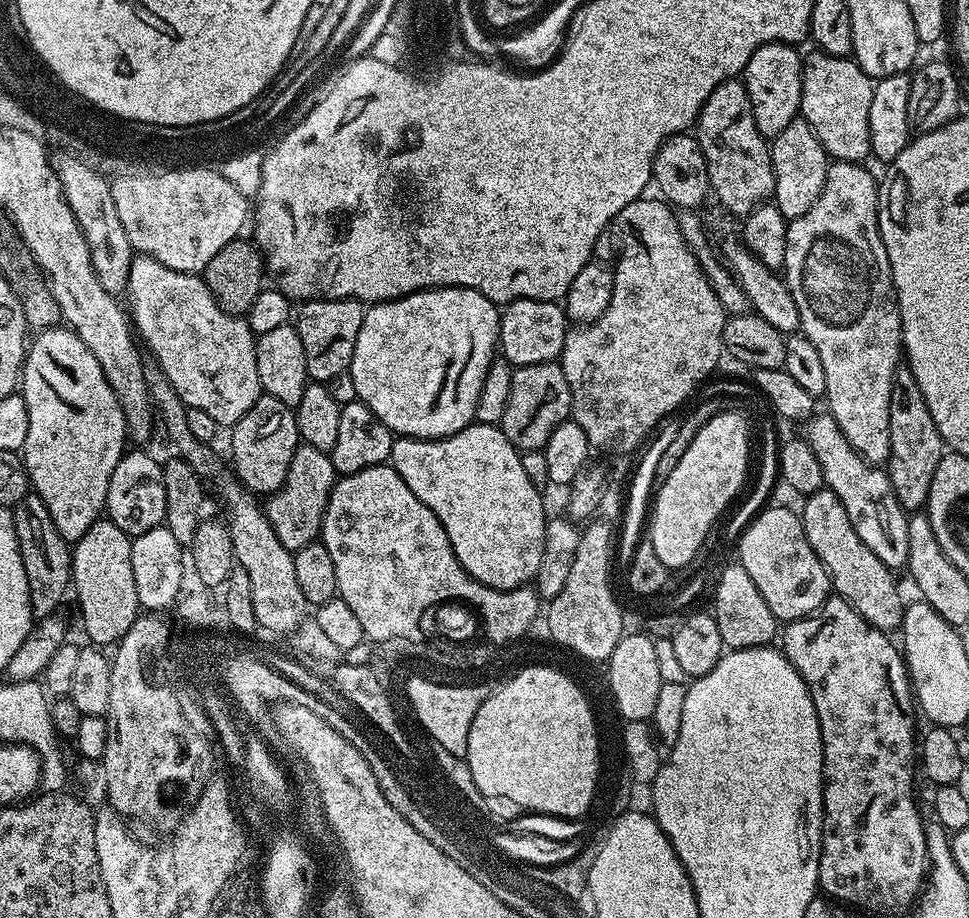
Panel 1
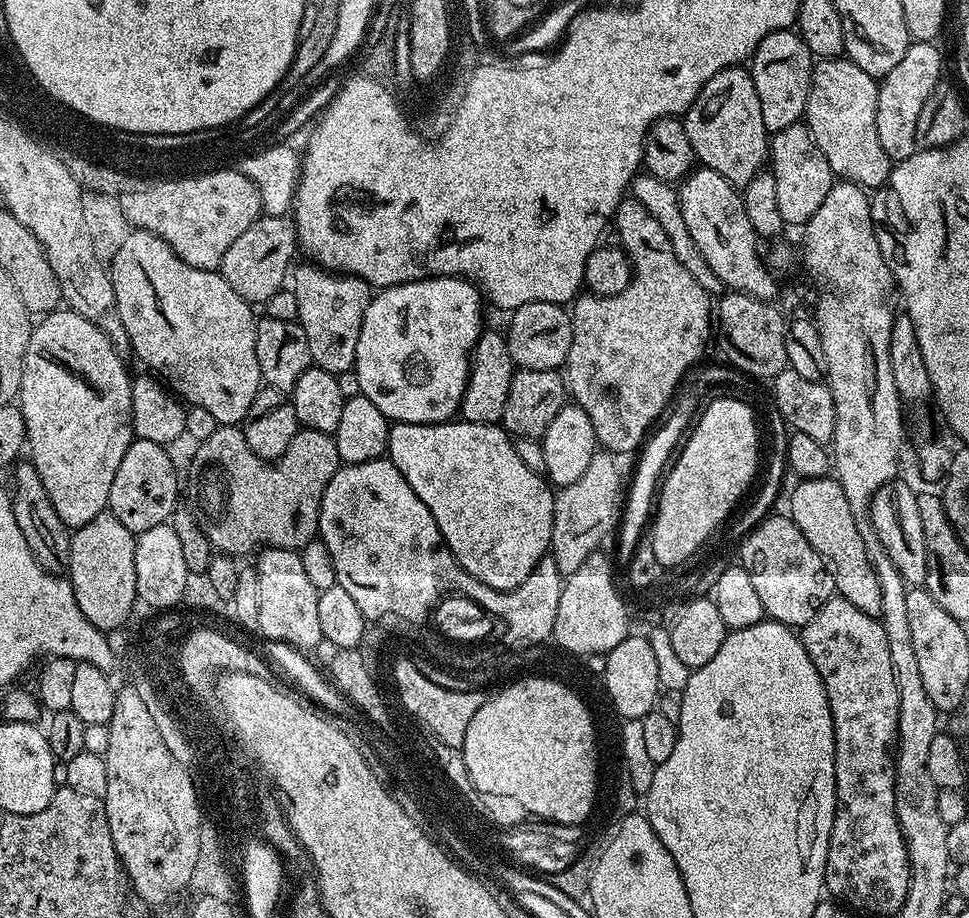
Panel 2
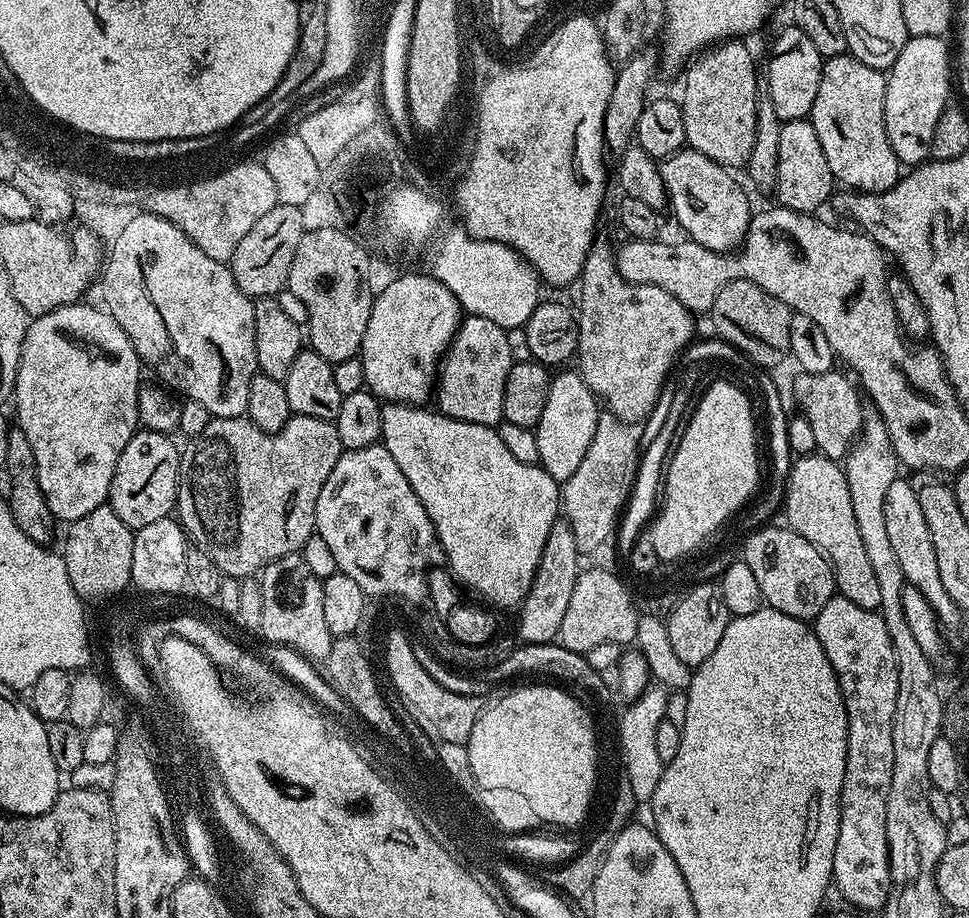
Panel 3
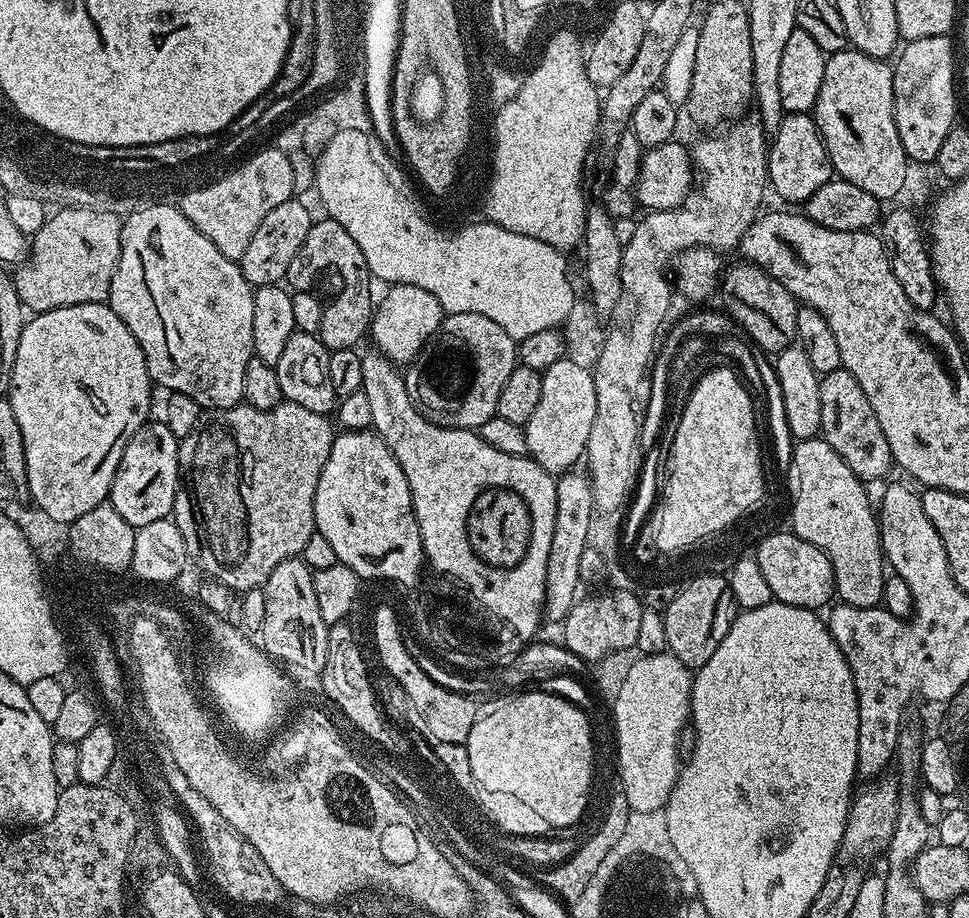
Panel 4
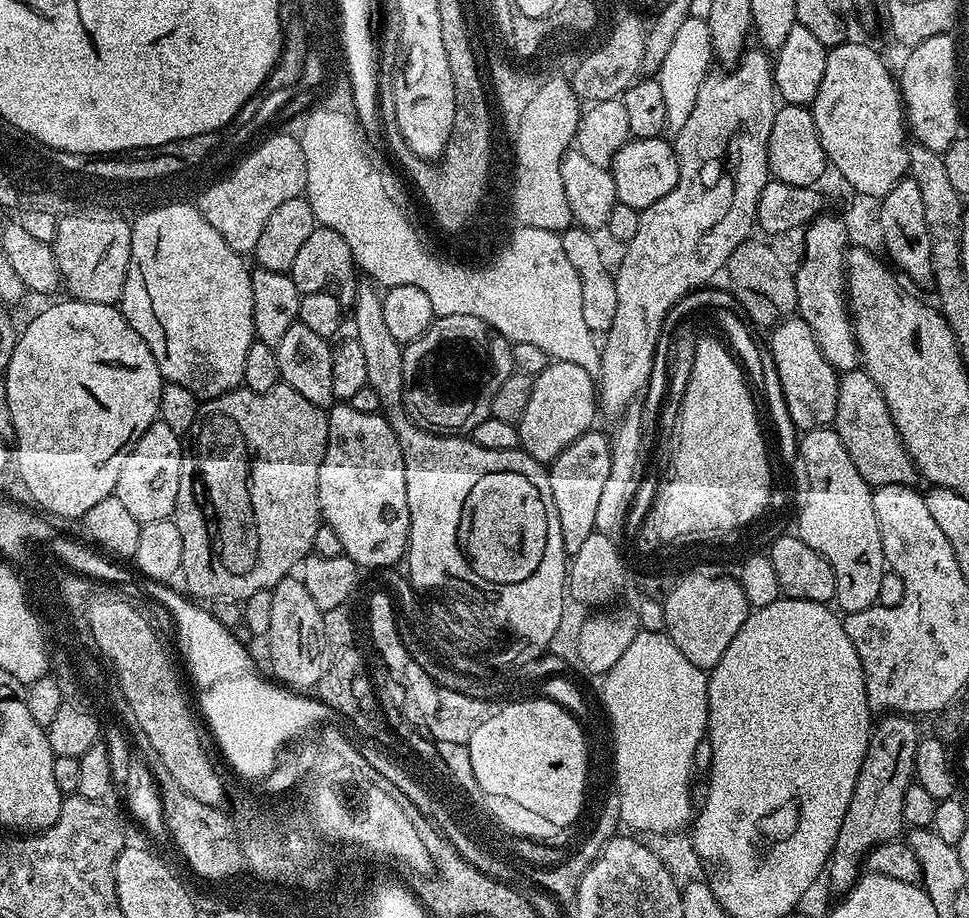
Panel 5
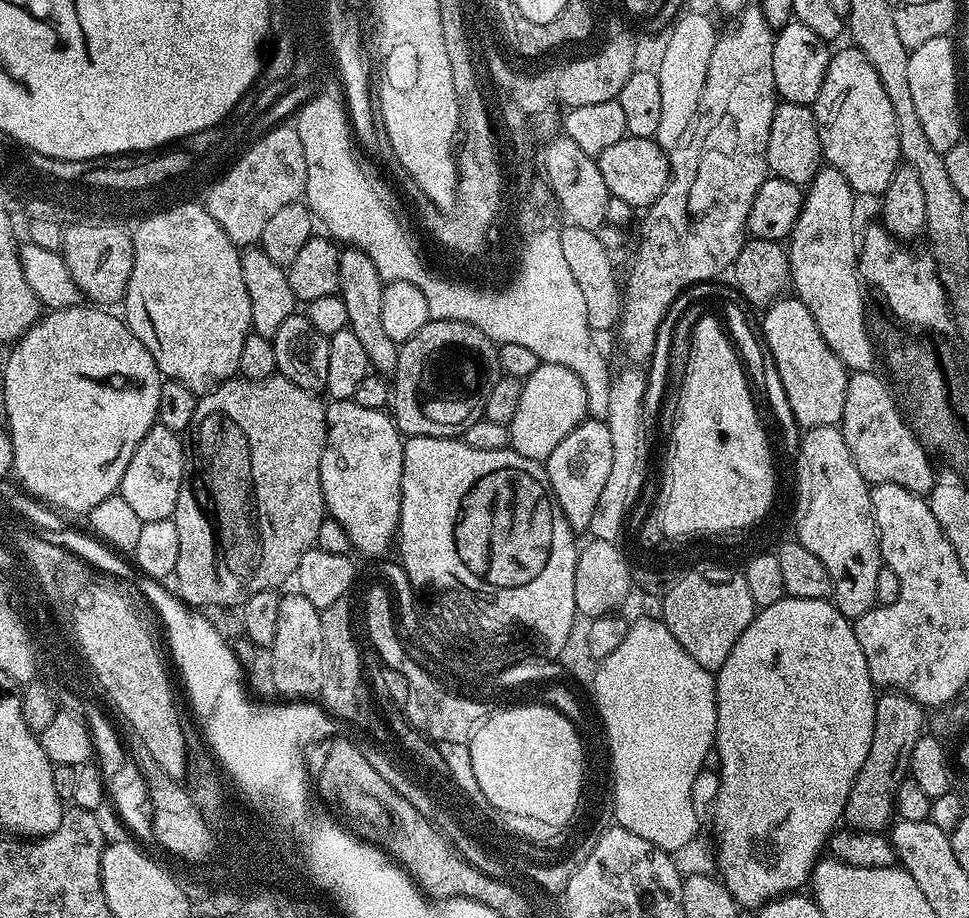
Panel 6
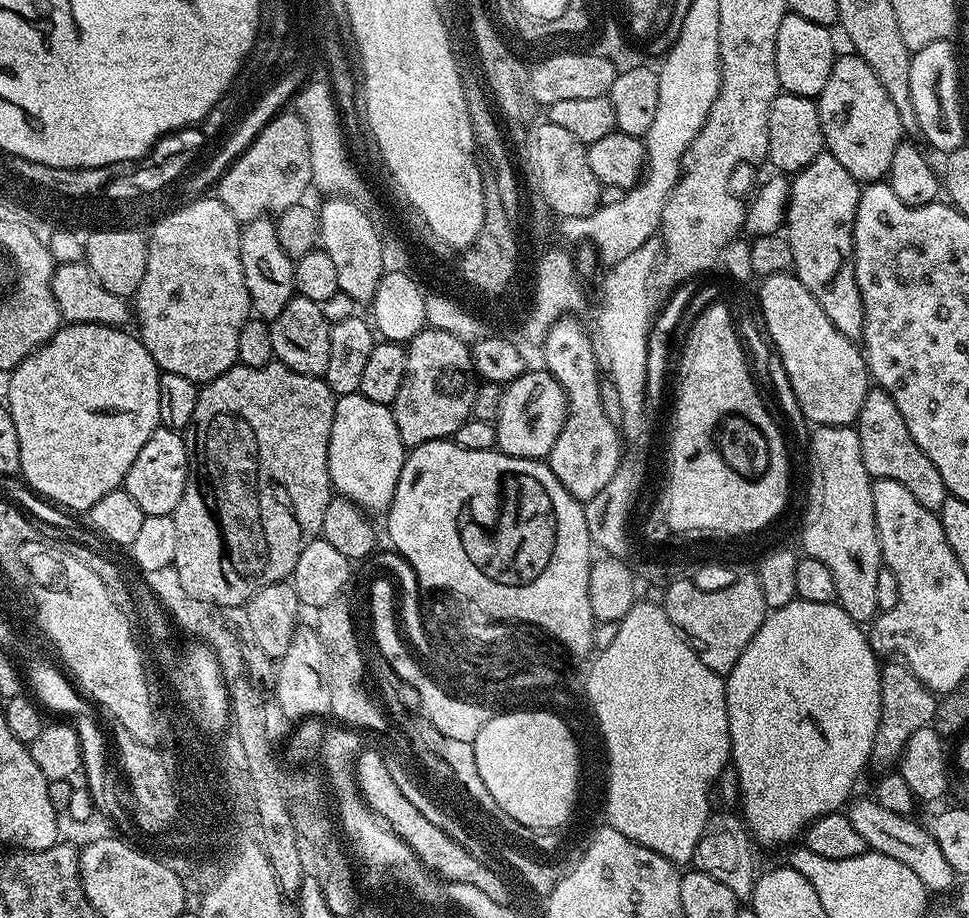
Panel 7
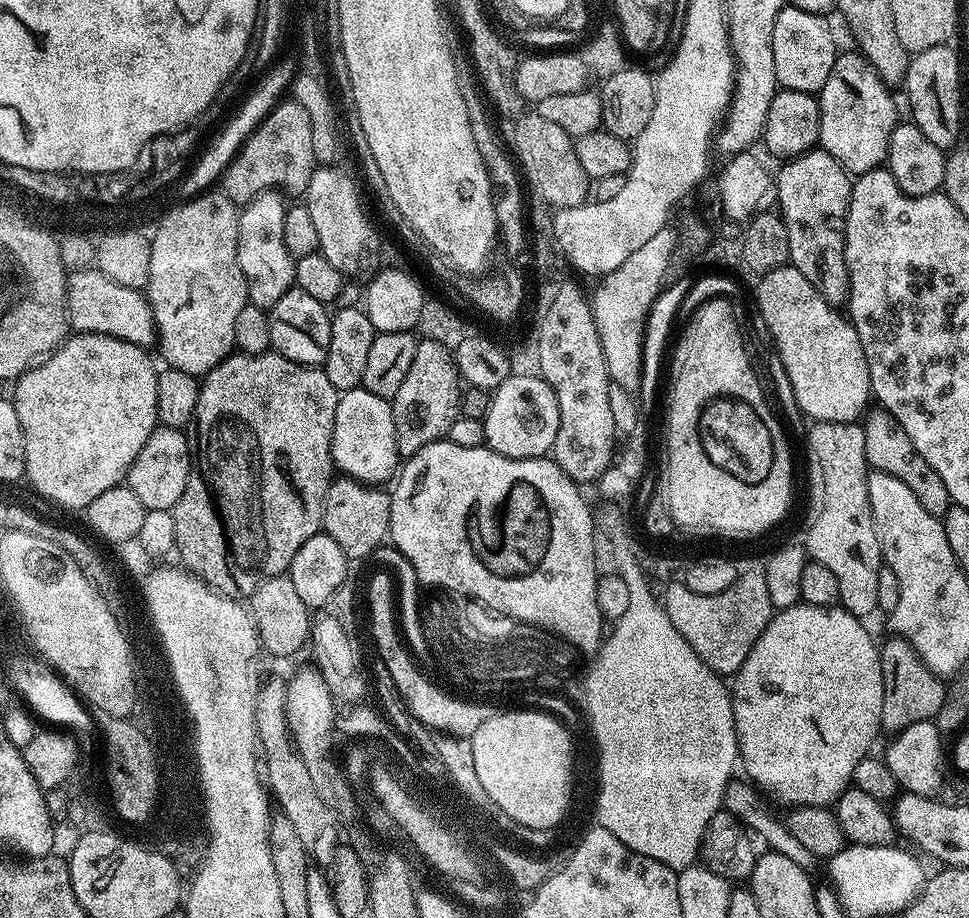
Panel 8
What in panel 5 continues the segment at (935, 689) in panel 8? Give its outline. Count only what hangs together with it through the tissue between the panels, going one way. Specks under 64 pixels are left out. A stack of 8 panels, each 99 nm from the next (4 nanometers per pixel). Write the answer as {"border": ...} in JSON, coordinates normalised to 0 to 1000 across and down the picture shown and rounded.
{"border":[[[912,778],[903,785],[900,802],[896,805],[896,820],[890,830],[890,839],[885,839],[885,852],[881,852],[881,865],[877,865],[877,878],[873,878],[873,887],[869,891],[869,904],[865,904],[865,913],[859,923],[854,936],[852,959],[863,974],[876,972],[890,953],[890,934],[907,919],[913,919],[928,912],[935,899],[931,891],[931,865],[943,852],[941,828],[945,824],[945,812],[951,805],[951,797],[937,778]]]}

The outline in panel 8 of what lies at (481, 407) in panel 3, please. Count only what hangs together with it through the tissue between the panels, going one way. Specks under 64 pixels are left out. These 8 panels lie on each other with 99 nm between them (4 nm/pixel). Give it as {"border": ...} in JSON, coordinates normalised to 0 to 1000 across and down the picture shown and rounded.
{"border":[[[434,369],[429,376],[427,395],[402,437],[409,465],[409,485],[414,498],[420,499],[436,486],[461,476],[464,464],[475,452],[477,415],[467,385],[447,370]]]}

